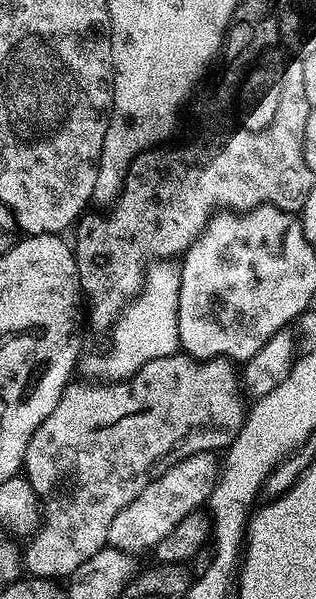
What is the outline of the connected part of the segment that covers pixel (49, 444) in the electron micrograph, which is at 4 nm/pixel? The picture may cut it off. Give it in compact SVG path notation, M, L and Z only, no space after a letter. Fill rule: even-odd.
M178 353L159 357L159 361L147 361L147 365L143 365L143 369L136 371L130 379L121 379L118 383L101 381L96 385L86 385L84 382L81 382L82 384L77 383L78 381L70 382L59 397L59 405L55 405L55 409L51 409L47 421L43 421L43 425L39 425L39 429L35 429L25 454L24 478L29 480L30 485L35 489L35 493L40 496L44 514L47 516L47 522L32 536L31 542L33 544L30 545L29 549L27 547L25 551L25 567L30 576L57 581L62 577L72 575L75 569L79 569L79 565L83 565L83 561L91 561L91 557L95 557L95 553L99 553L107 546L109 542L107 529L111 529L111 521L115 521L119 509L131 505L131 501L135 501L135 497L139 497L139 493L143 493L143 489L147 489L147 485L152 479L157 479L167 469L171 469L171 465L175 465L177 460L185 459L188 455L203 453L204 451L217 453L228 448L245 423L247 414L246 396L243 394L243 379L238 368L236 371L233 367L236 366L227 359L193 359L187 354Z

